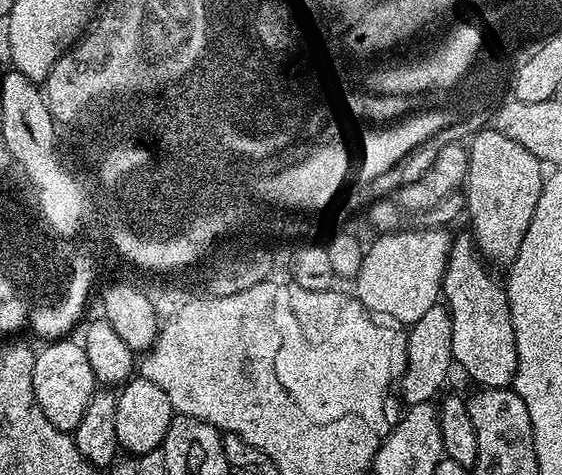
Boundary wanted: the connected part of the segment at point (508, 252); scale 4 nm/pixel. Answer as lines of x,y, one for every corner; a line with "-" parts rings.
495,129
479,131
467,144
468,178
462,188
466,216
472,222
470,234
476,241
477,251
493,268
507,269
518,257
522,237
526,237
526,229
530,229
530,221
534,221
534,209
538,209
538,197
542,197
546,171
530,149
522,149
522,145
506,137
506,133

